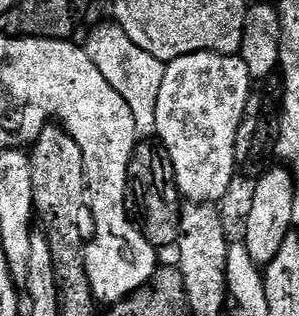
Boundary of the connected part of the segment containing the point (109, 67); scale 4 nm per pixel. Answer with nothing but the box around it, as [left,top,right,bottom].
[87,21,166,136]

